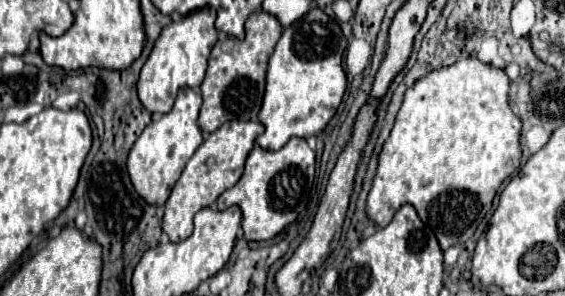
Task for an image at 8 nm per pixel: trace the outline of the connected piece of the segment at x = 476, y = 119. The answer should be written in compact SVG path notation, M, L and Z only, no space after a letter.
M476 57L458 59L454 65L434 69L420 77L404 93L404 103L396 115L392 133L382 147L378 171L368 193L368 217L382 227L390 223L390 217L394 217L400 205L410 203L416 207L420 219L434 231L444 251L452 245L466 243L480 221L490 213L500 185L520 167L522 121L508 103L508 91L510 77L504 69L482 63Z

